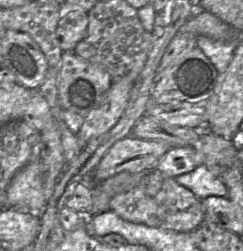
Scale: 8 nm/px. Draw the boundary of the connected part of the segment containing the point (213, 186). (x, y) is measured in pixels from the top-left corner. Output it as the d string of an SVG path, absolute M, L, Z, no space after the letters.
M204 164L199 165L189 173L175 177L175 180L191 190L199 199L209 196L227 197L226 185Z

